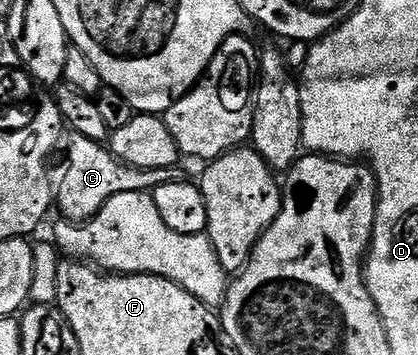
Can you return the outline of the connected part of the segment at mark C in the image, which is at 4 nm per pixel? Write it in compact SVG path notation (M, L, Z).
M76 136L68 146L68 171L64 179L58 182L54 194L54 202L65 214L67 221L72 224L83 224L93 218L110 200L110 196L118 196L122 192L151 192L162 184L182 183L189 181L190 175L175 166L170 169L138 170L133 166L125 166L119 162L107 145L86 140Z

